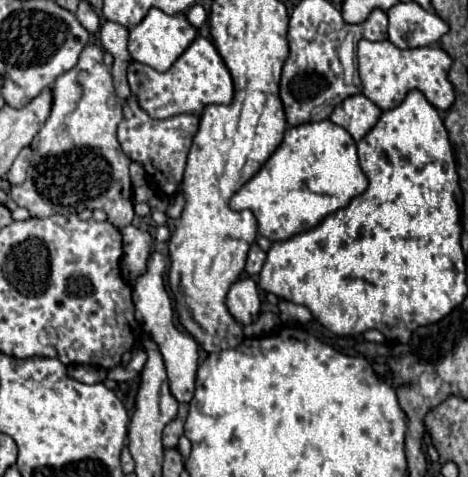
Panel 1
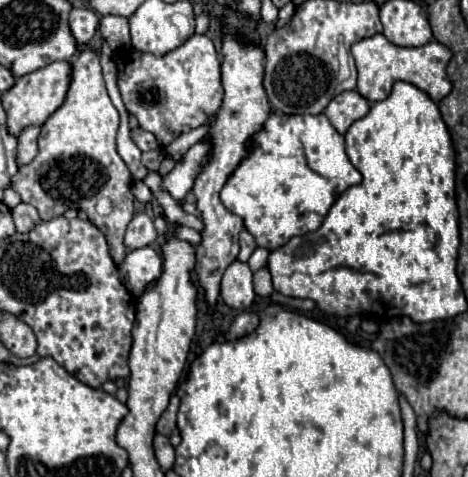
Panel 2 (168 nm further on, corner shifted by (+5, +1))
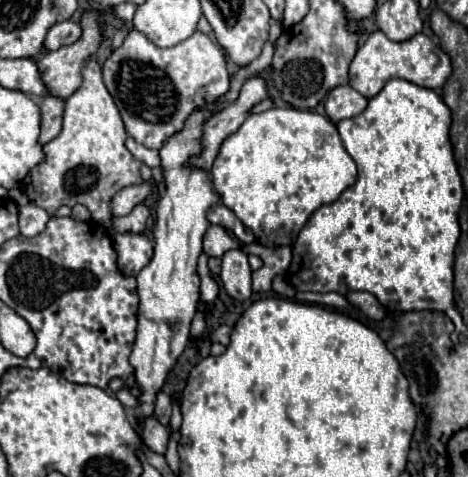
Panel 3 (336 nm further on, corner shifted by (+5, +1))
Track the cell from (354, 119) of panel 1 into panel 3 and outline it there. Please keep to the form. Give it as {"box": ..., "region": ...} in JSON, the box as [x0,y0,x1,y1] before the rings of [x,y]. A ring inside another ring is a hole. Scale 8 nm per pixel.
{"box":[326,86,368,124],"region":[[[336,86],[326,98],[326,116],[338,124],[344,118],[354,118],[362,114],[368,106],[368,100],[358,94],[352,86]]]}

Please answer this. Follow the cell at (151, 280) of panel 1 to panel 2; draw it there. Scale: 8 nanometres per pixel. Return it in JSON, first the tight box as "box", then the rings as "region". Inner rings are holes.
{"box":[120,246,162,294],"region":[[[150,246],[136,248],[126,252],[126,258],[120,264],[120,280],[134,294],[142,294],[146,282],[152,282],[162,272],[162,258]]]}

